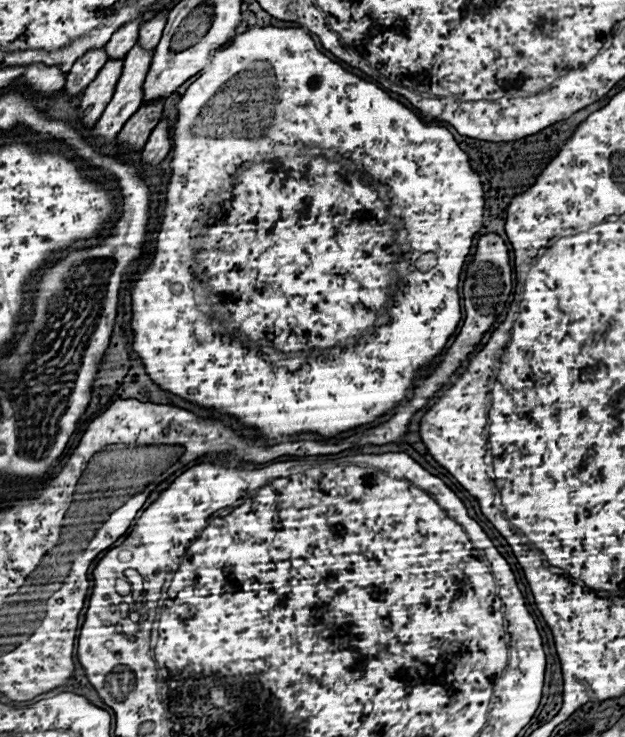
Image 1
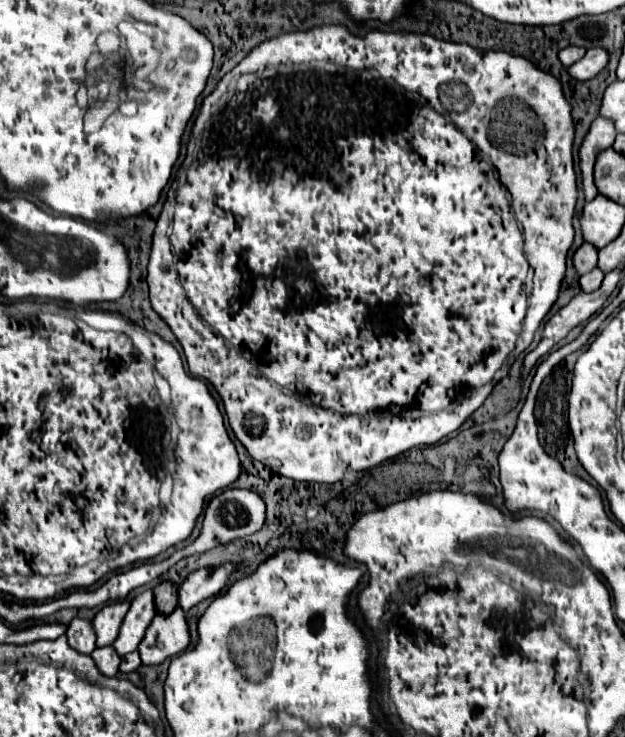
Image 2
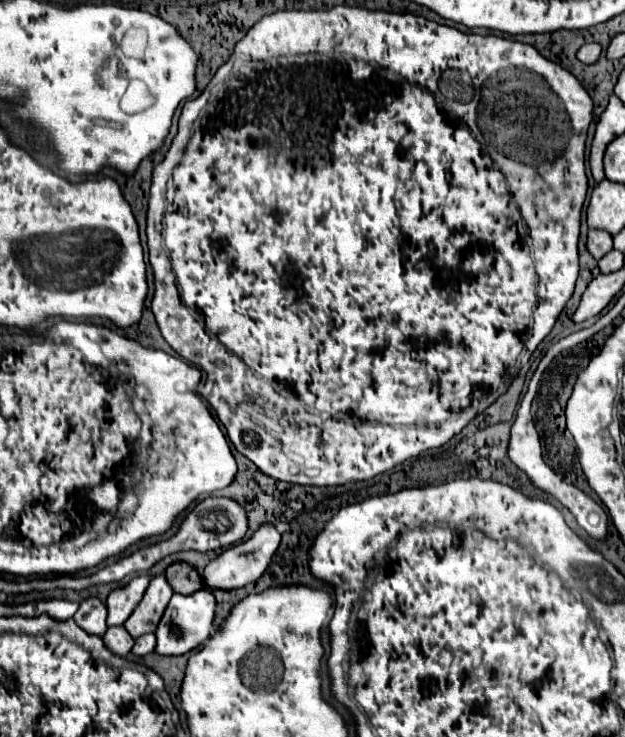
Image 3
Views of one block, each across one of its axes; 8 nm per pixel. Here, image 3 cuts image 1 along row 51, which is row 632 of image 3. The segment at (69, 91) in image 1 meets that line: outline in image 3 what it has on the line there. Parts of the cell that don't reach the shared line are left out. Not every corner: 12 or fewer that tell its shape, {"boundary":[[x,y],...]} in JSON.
{"boundary":[[90,596],[74,620],[86,632],[106,632],[104,600]]}

